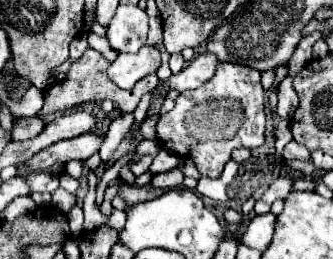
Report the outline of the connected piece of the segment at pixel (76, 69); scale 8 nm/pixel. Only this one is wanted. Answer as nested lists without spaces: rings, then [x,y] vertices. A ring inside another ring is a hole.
[[[87,48],[85,54],[83,54],[77,62],[71,64],[65,80],[55,82],[53,86],[49,86],[49,88],[43,90],[45,104],[43,104],[43,108],[41,108],[41,112],[39,112],[39,116],[47,116],[47,114],[53,114],[53,112],[69,110],[69,108],[73,108],[73,106],[77,106],[77,104],[93,102],[93,100],[97,100],[97,98],[103,98],[103,100],[109,98],[123,114],[127,114],[127,112],[133,112],[133,110],[137,108],[137,104],[139,104],[139,100],[141,100],[143,94],[151,92],[151,90],[159,84],[157,74],[149,74],[149,76],[145,76],[141,82],[137,82],[132,89],[119,90],[119,88],[107,78],[107,66],[109,66],[109,62],[107,62],[107,58],[105,58],[101,52]]]

